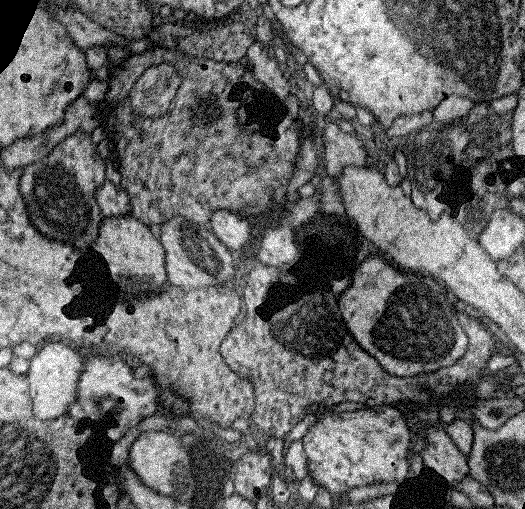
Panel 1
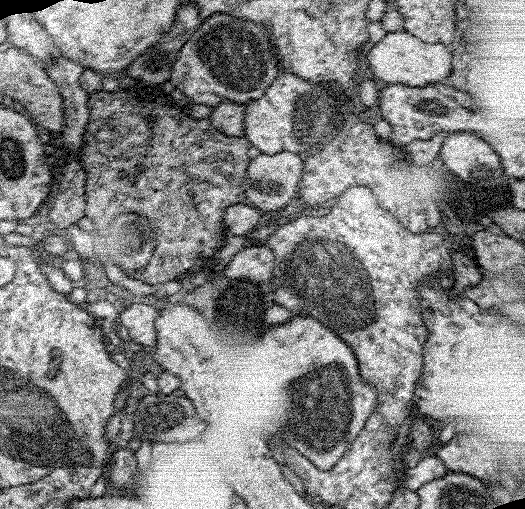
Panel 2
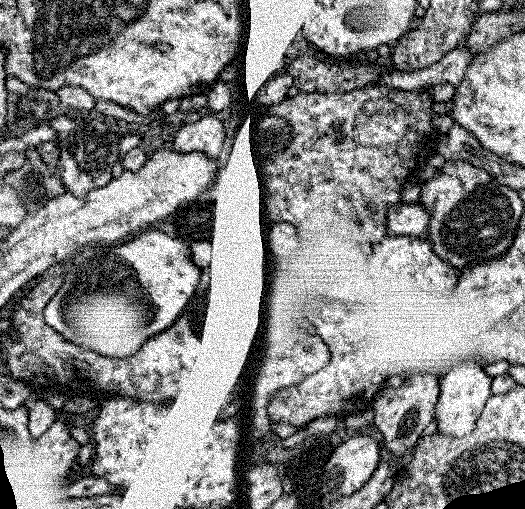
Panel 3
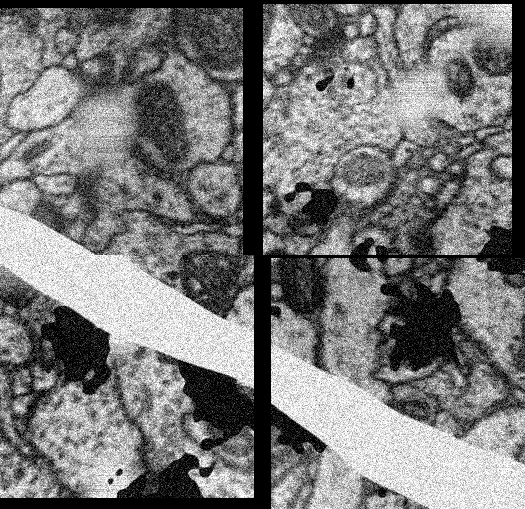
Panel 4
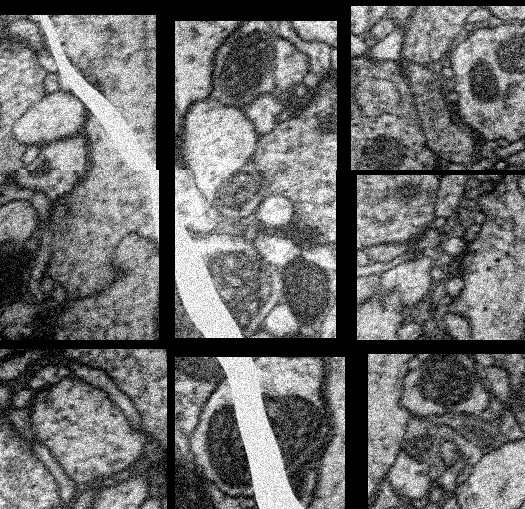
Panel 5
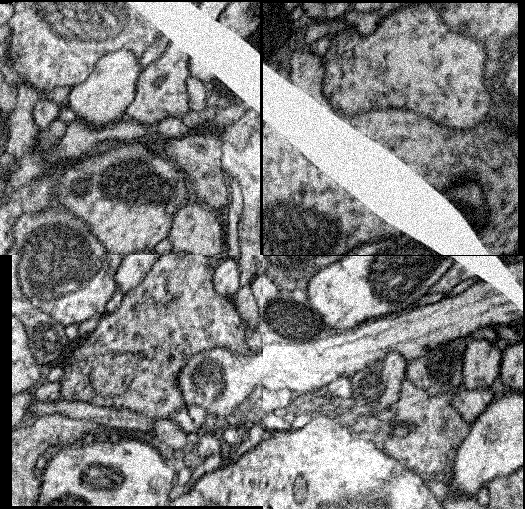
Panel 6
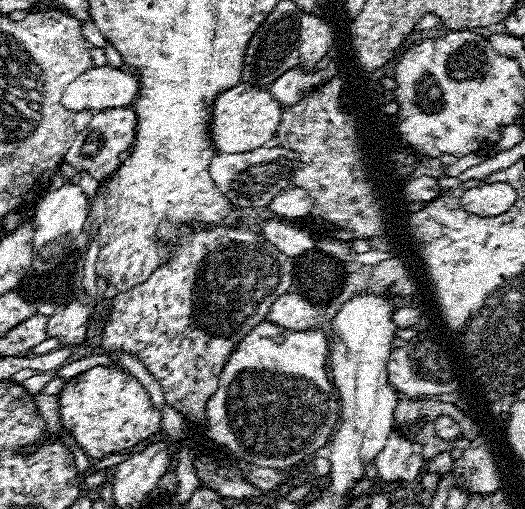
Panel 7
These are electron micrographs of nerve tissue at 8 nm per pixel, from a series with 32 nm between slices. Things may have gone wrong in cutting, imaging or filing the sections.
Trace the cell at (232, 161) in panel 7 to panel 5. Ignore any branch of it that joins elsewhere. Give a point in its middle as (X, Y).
(237, 183)

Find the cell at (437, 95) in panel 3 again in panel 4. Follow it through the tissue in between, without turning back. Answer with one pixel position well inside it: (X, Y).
(368, 25)

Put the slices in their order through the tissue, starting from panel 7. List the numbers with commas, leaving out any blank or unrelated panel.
7, 5, 1, 3, 2, 4, 6

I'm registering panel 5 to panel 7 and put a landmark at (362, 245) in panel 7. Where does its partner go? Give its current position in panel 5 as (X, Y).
(362, 257)

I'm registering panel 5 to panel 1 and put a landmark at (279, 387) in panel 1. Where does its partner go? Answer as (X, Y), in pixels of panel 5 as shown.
(109, 317)

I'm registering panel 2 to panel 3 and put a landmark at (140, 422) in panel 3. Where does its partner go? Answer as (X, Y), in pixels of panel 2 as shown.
(442, 375)

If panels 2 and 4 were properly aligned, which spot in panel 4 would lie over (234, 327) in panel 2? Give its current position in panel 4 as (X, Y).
(309, 288)

